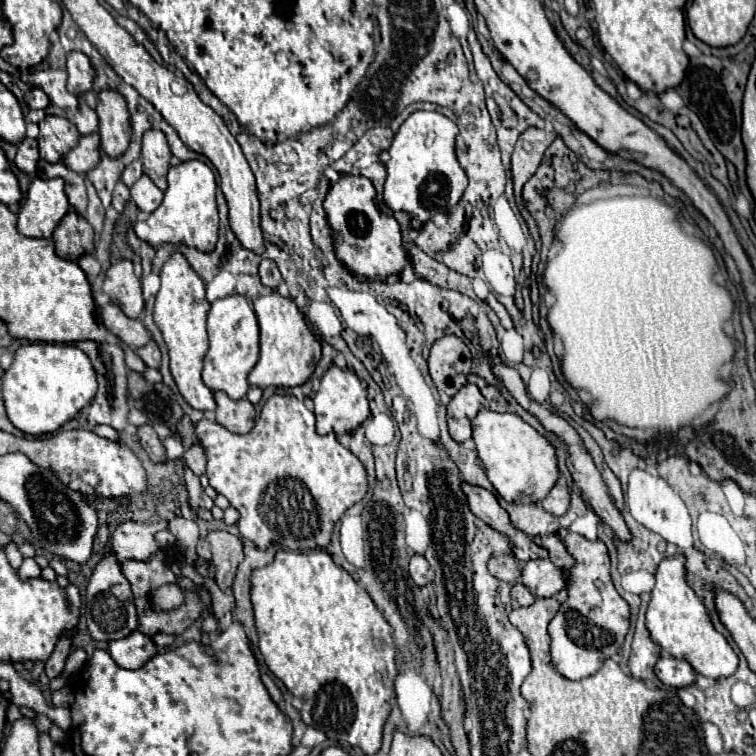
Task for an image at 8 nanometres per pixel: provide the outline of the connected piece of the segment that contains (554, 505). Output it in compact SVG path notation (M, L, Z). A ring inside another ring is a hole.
M561 476L541 504L547 512L551 512L555 516L563 516L569 510L569 500L571 500L571 492L569 492L565 476Z

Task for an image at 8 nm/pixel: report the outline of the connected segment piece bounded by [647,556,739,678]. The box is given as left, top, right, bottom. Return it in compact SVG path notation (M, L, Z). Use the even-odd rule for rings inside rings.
M671 556L661 560L655 572L655 588L647 608L647 628L651 638L671 656L687 660L695 672L709 678L727 678L737 670L737 654L729 646L723 634L719 634L707 614L703 598L687 584L687 570L683 556Z

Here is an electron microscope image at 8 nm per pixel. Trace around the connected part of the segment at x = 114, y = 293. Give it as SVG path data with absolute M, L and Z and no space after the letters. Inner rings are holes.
M123 258L109 266L105 272L103 292L107 292L129 318L139 318L145 302L141 294L141 280L135 276L131 260Z

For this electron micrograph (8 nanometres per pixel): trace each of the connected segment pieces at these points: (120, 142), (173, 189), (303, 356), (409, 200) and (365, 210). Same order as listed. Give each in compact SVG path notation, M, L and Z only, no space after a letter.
M105 88L99 92L95 112L99 116L101 148L113 158L121 156L131 140L131 120L129 110L125 108L125 98L117 90Z
M201 160L179 162L169 168L169 186L165 190L165 198L157 210L149 214L147 220L135 224L135 234L149 242L151 246L159 246L163 242L183 242L187 246L195 246L203 252L211 252L217 242L217 202L215 202L215 174Z
M271 290L253 302L259 328L261 328L261 354L255 368L249 374L251 386L299 386L309 380L317 362L321 360L321 344L309 328L305 316L299 312L293 298L281 296Z
M417 110L399 128L389 148L387 182L383 198L391 210L403 210L429 222L435 214L447 214L463 196L467 176L455 156L455 138L459 128L439 112Z
M343 176L331 186L323 206L333 228L337 258L359 276L387 278L399 274L407 264L407 252L401 242L401 226L393 216L381 214L375 204L375 186L365 176Z

